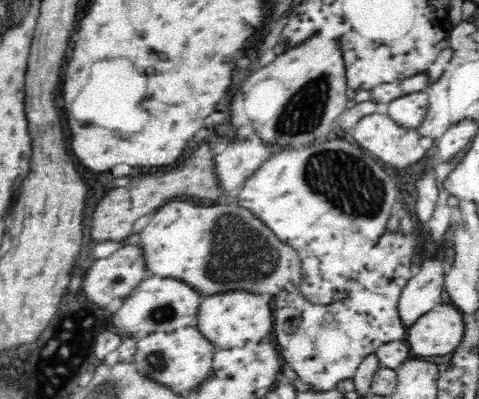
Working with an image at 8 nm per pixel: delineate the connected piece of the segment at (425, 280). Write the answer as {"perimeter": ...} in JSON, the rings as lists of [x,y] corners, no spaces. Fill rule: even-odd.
{"perimeter":[[[438,256],[427,258],[416,266],[414,276],[405,284],[399,304],[403,321],[408,327],[438,302],[442,302],[445,282],[444,260]]]}

